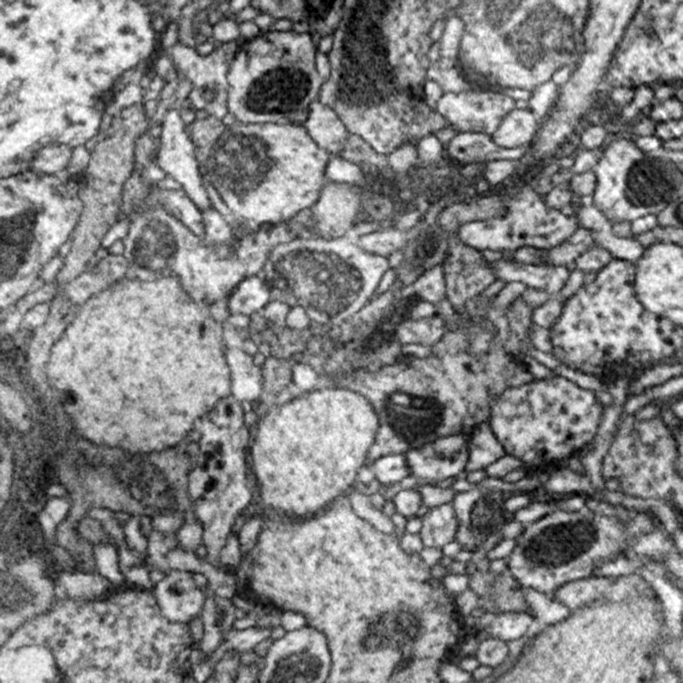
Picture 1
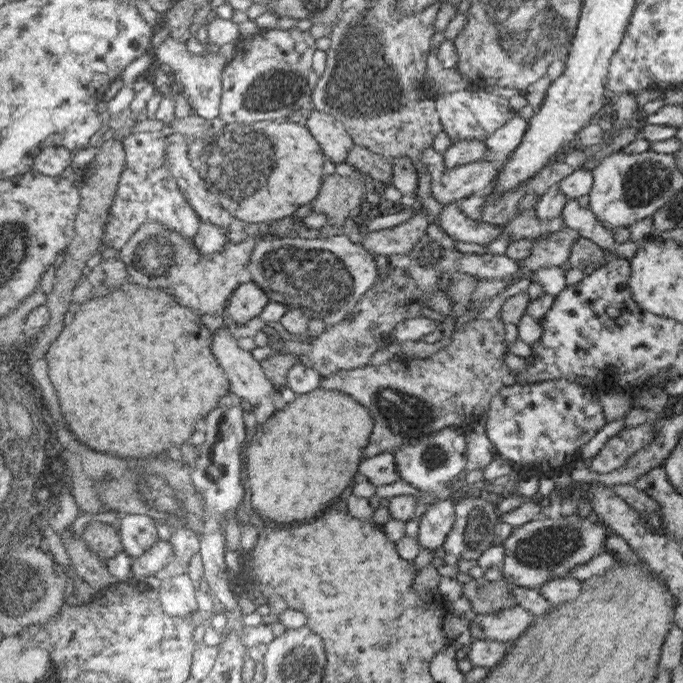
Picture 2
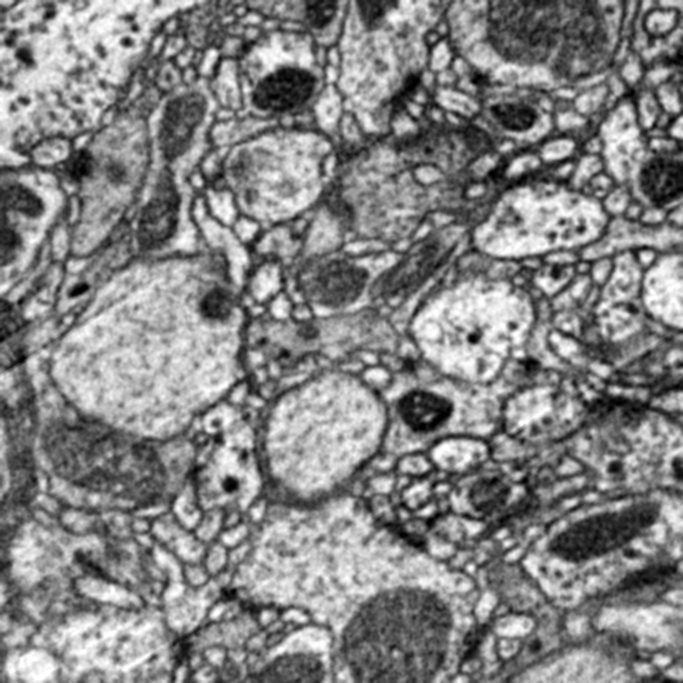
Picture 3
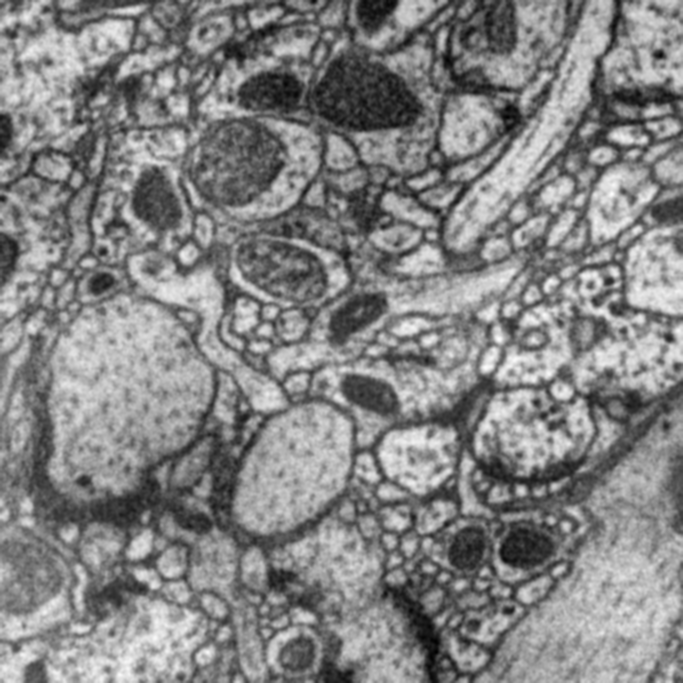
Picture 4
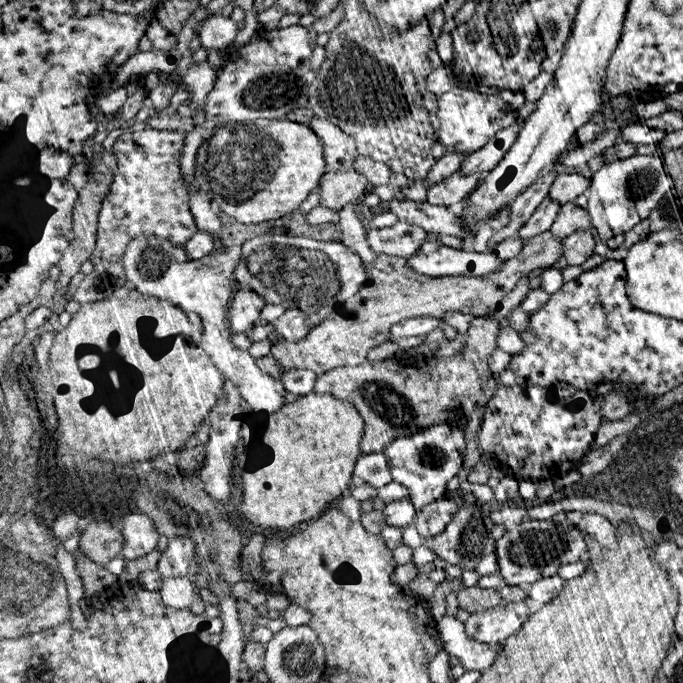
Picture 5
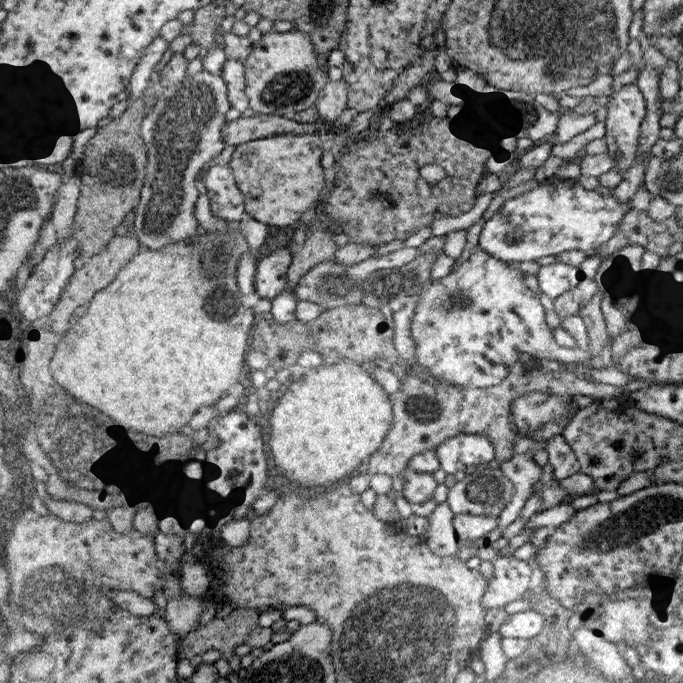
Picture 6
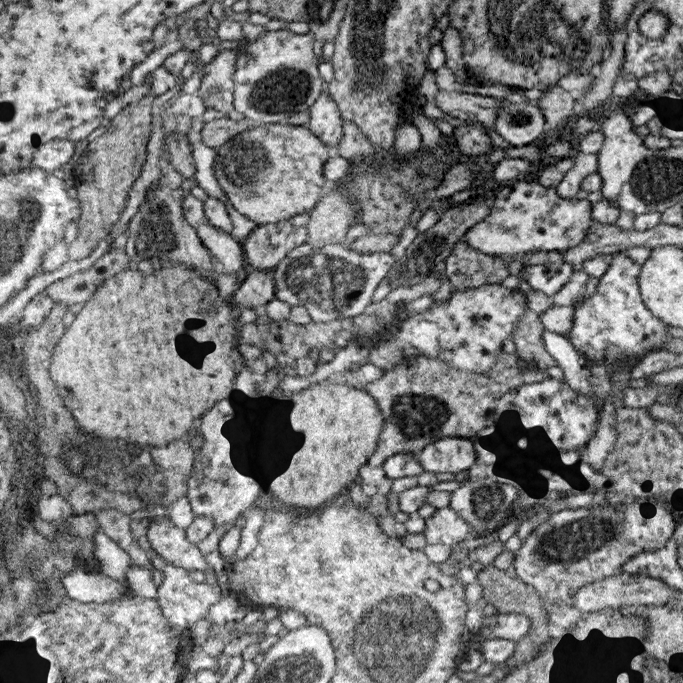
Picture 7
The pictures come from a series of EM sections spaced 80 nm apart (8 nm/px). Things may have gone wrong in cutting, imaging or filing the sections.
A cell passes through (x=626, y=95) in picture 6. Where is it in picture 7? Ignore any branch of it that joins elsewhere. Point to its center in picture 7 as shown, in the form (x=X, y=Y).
(x=640, y=181)

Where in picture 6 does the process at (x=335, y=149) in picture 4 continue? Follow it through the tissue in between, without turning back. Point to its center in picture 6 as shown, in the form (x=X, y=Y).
(x=334, y=98)

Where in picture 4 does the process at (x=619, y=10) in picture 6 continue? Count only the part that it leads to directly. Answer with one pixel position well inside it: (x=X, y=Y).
(x=520, y=19)

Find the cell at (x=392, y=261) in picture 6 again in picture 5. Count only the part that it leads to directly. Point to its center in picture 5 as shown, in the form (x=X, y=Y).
(x=306, y=274)

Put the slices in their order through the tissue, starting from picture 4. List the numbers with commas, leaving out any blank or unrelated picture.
4, 5, 2, 1, 7, 3, 6

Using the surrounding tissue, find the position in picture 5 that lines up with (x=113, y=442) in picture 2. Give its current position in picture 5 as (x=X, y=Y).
(x=113, y=442)

